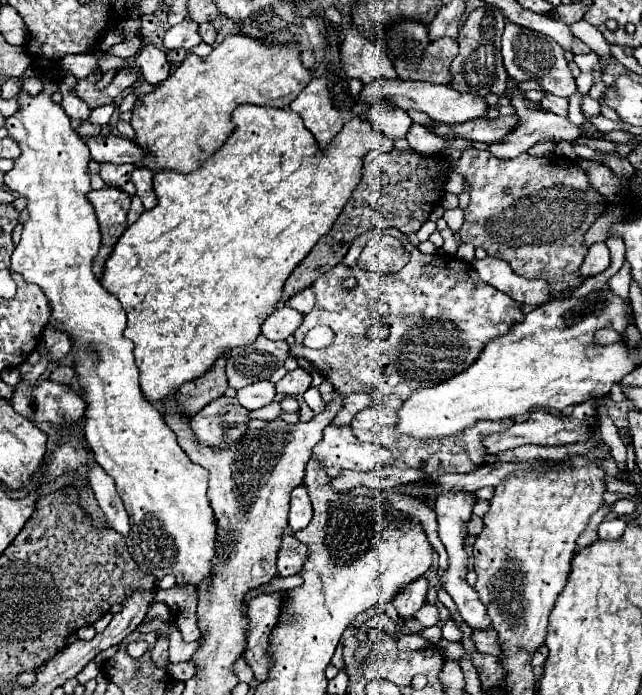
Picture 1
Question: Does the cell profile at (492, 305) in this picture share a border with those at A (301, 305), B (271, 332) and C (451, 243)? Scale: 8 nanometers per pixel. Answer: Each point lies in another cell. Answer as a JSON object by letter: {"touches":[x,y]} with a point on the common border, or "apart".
{"A":{"touches":[314,301]},"B":{"touches":[298,325]},"C":{"touches":[447,253]}}

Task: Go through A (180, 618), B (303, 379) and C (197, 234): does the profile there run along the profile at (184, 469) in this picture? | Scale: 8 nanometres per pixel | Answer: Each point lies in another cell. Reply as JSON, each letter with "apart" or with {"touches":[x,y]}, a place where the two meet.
{"A":{"touches":[187,584]},"B":"apart","C":{"touches":[131,341]}}

